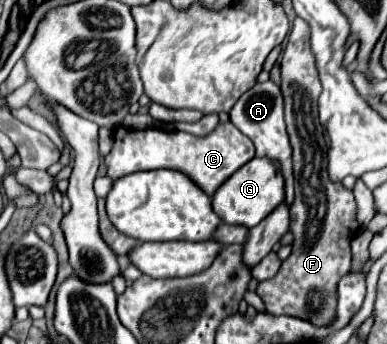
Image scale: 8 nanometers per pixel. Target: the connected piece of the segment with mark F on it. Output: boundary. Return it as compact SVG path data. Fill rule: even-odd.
M299 16L293 22L287 48L281 60L281 92L285 100L285 122L287 134L293 148L293 172L295 172L295 200L291 208L291 232L295 236L293 250L287 260L283 260L275 278L259 282L257 294L265 302L267 312L273 316L295 316L307 320L309 324L321 328L331 326L337 312L337 282L351 270L351 240L359 230L357 222L357 204L353 198L353 190L345 188L341 182L333 184L327 176L327 146L323 138L323 128L317 116L317 98L321 94L319 72L315 66L315 56L309 44L309 24Z

